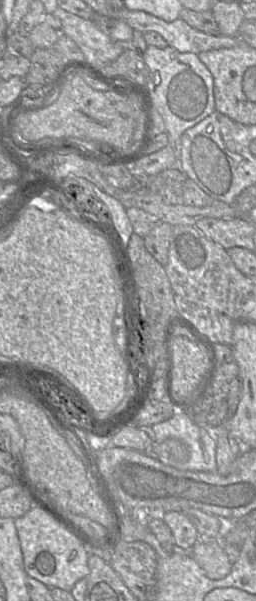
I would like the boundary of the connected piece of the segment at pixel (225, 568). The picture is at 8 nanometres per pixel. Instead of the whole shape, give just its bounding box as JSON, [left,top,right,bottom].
[189,540,233,579]

